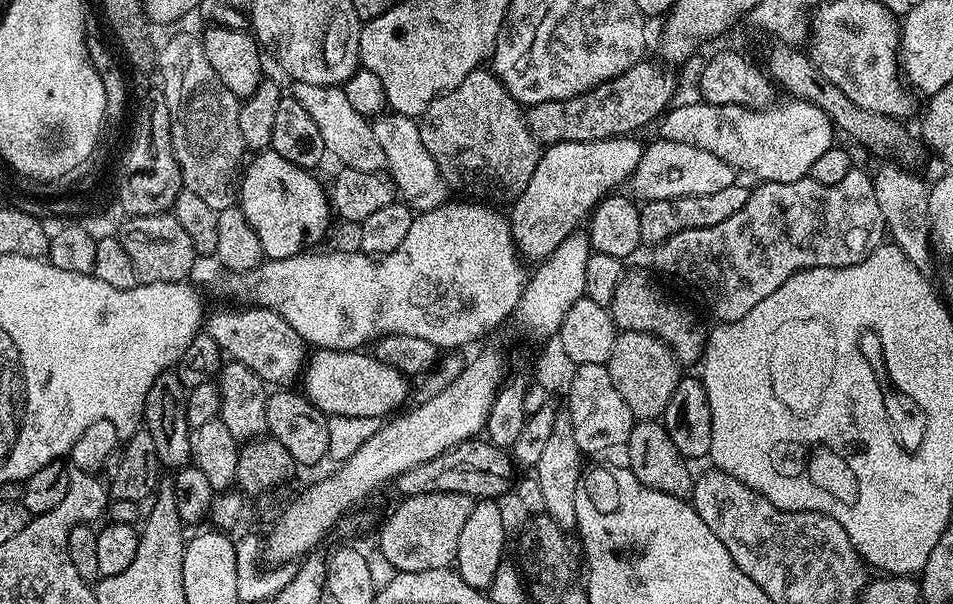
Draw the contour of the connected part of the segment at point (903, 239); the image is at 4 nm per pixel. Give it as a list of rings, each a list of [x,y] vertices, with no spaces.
[[[884,164],[872,176],[872,185],[878,198],[878,210],[882,210],[884,227],[891,243],[897,244],[921,270],[928,270],[932,264],[932,252],[934,256],[934,241],[932,239],[932,219],[930,218],[930,206],[928,205],[929,185],[924,184],[920,176],[899,168],[896,164]]]

